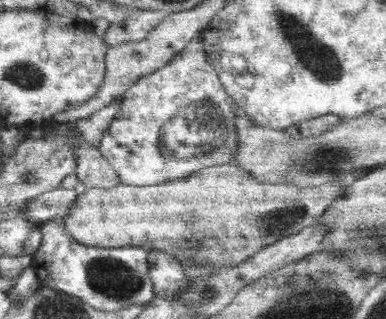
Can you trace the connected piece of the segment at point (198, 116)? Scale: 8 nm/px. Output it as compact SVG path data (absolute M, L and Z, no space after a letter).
M196 35L170 63L138 79L124 93L120 109L106 135L101 137L98 148L118 172L122 185L142 187L170 183L208 166L230 163L237 150L235 111L239 109L223 88L214 66L207 60L202 37Z

